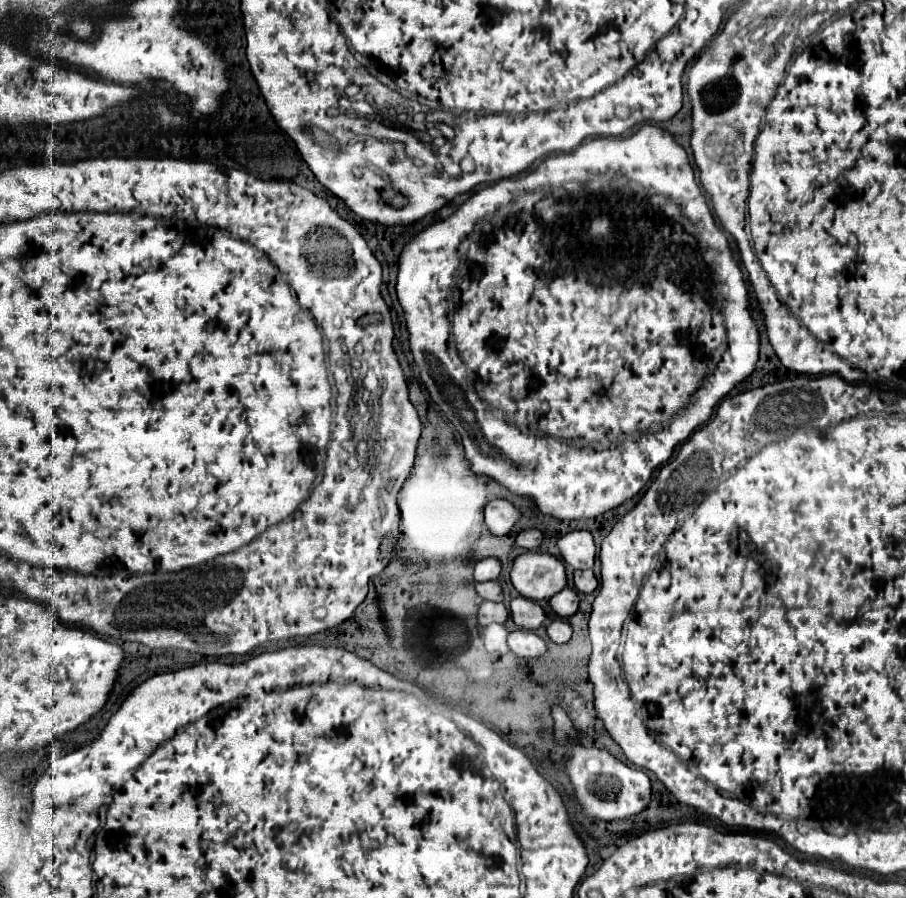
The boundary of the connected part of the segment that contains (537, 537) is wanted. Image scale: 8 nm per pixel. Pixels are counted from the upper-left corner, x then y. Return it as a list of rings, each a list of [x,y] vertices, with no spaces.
[[[522,530],[516,536],[516,544],[524,550],[536,550],[542,542],[542,532],[540,530]]]

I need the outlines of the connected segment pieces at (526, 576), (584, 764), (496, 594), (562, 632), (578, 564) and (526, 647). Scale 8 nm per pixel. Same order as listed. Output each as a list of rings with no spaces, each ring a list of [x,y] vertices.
[[[524,552],[514,560],[510,580],[530,600],[550,600],[566,588],[564,564],[546,552]]]
[[[574,746],[568,762],[568,776],[572,780],[574,794],[582,804],[582,812],[594,820],[624,820],[642,812],[650,802],[650,778],[642,770],[634,770],[610,756],[606,750]]]
[[[496,580],[478,582],[478,584],[476,584],[476,592],[478,592],[484,600],[492,600],[492,602],[502,602],[502,600],[504,600],[502,586],[500,586]]]
[[[562,618],[552,620],[552,622],[548,624],[546,632],[548,632],[548,636],[550,636],[550,640],[552,640],[554,644],[566,644],[566,642],[572,638],[572,626],[570,626],[566,620],[562,620]]]
[[[572,530],[558,540],[560,554],[574,570],[586,570],[594,566],[596,546],[588,530]]]
[[[516,630],[508,636],[510,650],[520,658],[540,658],[546,654],[546,642],[536,632],[522,632]]]

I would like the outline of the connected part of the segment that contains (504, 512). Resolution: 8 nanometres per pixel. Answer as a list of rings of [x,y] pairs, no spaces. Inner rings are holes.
[[[494,498],[486,504],[486,526],[494,536],[506,536],[520,518],[522,512],[506,498]]]

